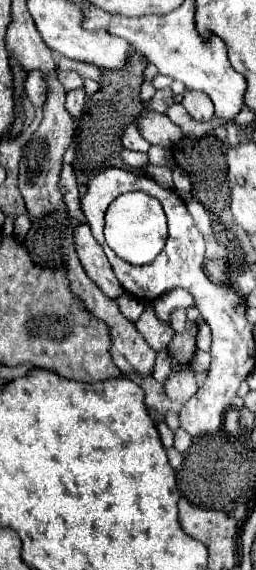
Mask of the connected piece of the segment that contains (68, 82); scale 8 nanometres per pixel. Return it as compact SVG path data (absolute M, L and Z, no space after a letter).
M61 71L61 73L57 73L57 79L59 79L61 85L65 87L65 91L83 87L83 79L81 79L75 71Z

